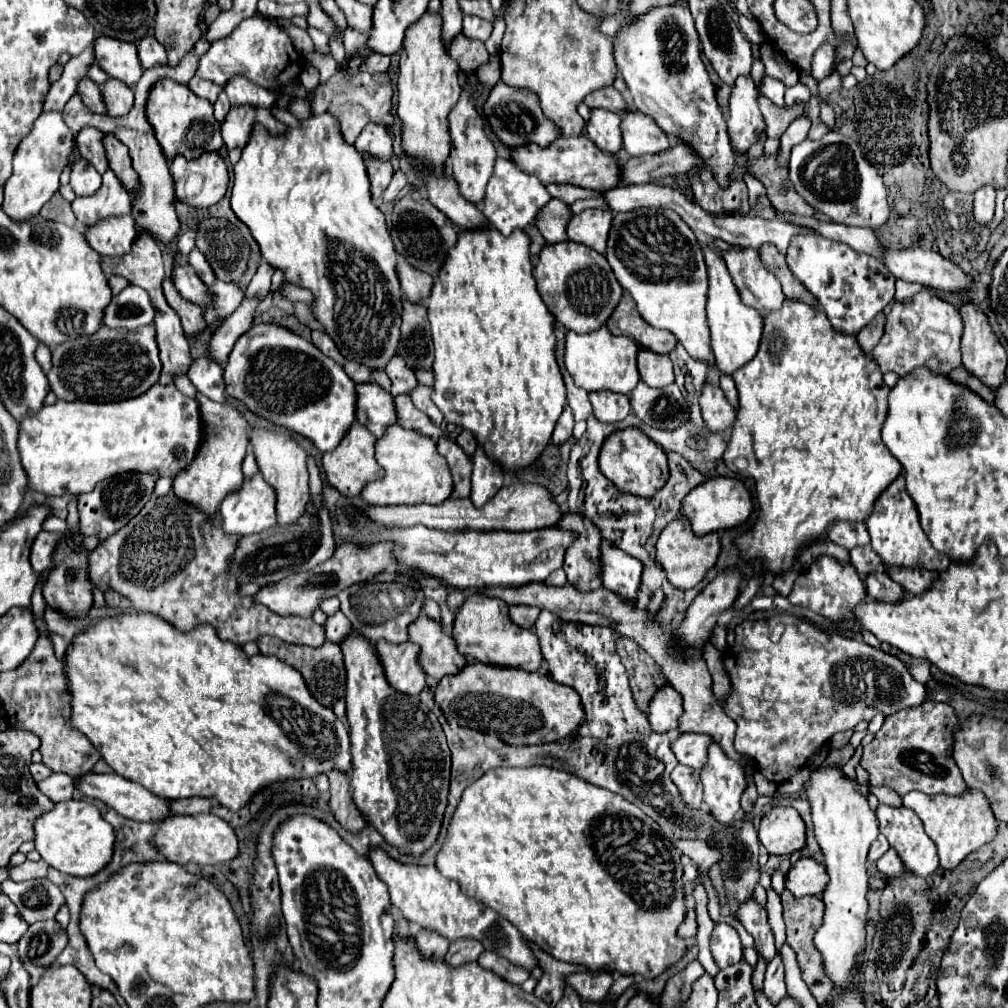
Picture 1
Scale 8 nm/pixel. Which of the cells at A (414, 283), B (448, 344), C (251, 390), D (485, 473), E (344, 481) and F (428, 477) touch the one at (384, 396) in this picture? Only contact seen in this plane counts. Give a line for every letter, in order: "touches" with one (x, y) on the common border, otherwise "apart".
A: apart
B: apart
C: touches (356, 403)
D: apart
E: touches (367, 429)
F: touches (387, 430)

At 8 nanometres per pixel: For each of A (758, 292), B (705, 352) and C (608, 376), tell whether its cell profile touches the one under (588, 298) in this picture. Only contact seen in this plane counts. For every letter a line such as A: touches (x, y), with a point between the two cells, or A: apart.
A: apart
B: touches (613, 272)
C: touches (587, 332)

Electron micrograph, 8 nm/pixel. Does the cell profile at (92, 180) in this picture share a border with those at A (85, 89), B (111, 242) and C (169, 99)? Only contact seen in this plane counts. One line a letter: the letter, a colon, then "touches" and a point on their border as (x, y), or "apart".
A: apart
B: apart
C: apart

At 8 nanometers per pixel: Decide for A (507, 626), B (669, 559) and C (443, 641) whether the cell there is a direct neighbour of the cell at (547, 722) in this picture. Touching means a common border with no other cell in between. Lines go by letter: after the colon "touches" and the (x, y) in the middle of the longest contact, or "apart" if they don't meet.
A: touches (502, 666)
B: apart
C: touches (452, 674)

